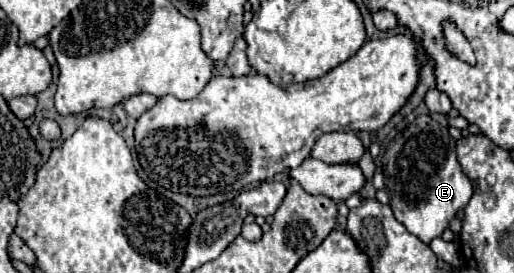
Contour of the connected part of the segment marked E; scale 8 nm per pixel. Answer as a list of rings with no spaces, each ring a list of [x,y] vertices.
[[[421,115],[403,133],[399,133],[387,149],[385,191],[393,201],[393,213],[409,233],[423,243],[431,243],[449,227],[449,221],[459,213],[473,195],[473,183],[465,177],[457,161],[455,139],[449,135],[447,117]]]

